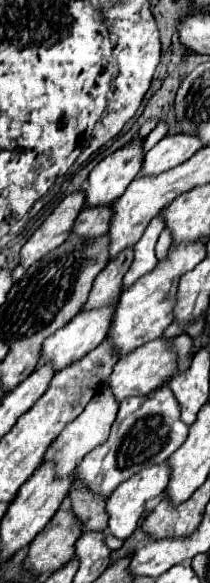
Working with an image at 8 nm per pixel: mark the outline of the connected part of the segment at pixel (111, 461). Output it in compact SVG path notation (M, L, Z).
M168 384L154 394L126 398L120 402L118 418L108 440L90 450L76 466L76 480L84 482L94 494L110 496L116 486L128 480L132 474L168 460L170 454L174 454L184 444L186 436L188 426L180 420L180 408Z

